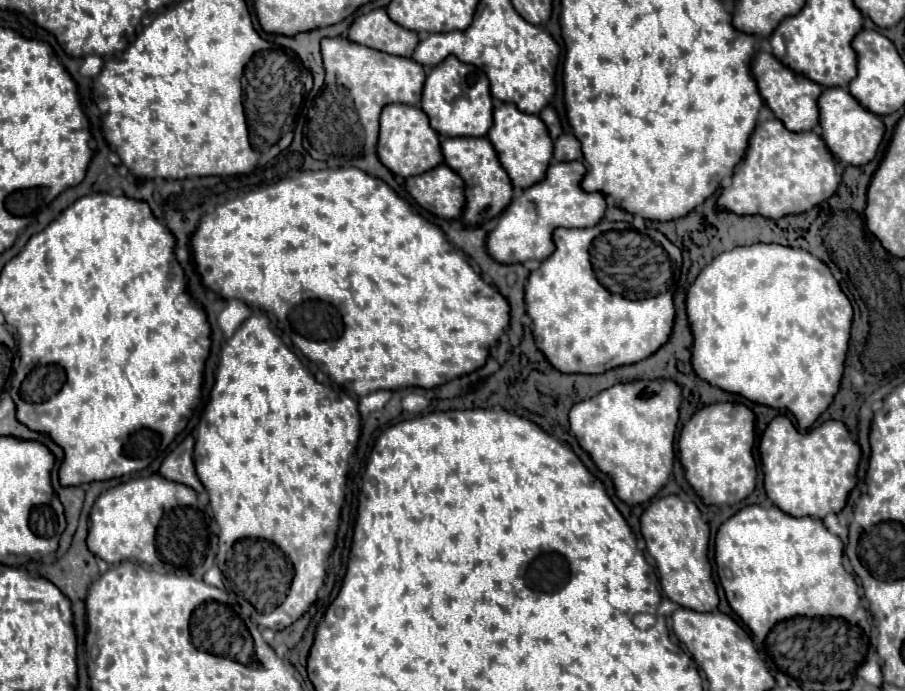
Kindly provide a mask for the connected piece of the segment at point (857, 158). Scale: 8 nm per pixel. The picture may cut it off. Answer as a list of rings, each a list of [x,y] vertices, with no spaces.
[[[824,88],[824,92],[818,98],[818,110],[820,110],[820,126],[822,126],[822,140],[826,142],[828,150],[840,164],[850,166],[864,166],[868,164],[880,146],[884,124],[882,120],[864,110],[848,90],[844,88]]]

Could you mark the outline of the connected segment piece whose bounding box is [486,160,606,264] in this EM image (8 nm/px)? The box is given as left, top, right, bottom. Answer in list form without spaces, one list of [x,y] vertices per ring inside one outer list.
[[[552,162],[544,180],[526,188],[510,202],[500,216],[496,228],[488,234],[486,250],[500,264],[522,264],[526,260],[546,260],[552,246],[552,232],[556,228],[588,228],[596,226],[606,210],[602,194],[588,194],[580,190],[580,180],[586,168],[582,162]]]

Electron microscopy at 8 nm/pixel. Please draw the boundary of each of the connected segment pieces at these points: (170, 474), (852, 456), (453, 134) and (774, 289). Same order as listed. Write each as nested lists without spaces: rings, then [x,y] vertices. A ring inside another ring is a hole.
[[[194,438],[182,440],[182,442],[164,458],[164,462],[162,462],[162,476],[168,478],[168,480],[172,480],[172,482],[190,486],[190,488],[194,488],[198,494],[202,494],[202,492],[204,492],[204,486],[200,484],[200,480],[196,478],[196,472],[194,472],[192,448],[194,448]]]
[[[776,416],[760,438],[760,460],[764,470],[766,496],[784,514],[824,518],[830,512],[840,512],[848,492],[856,484],[860,446],[852,440],[846,426],[828,420],[818,428],[802,434],[786,416]]]
[[[454,56],[446,58],[442,64],[434,66],[426,78],[420,108],[430,118],[430,126],[448,138],[462,138],[462,136],[486,136],[492,126],[492,96],[490,96],[490,82],[486,74],[472,66],[458,62]]]
[[[752,244],[752,246],[738,246],[730,252],[724,252],[724,254],[716,256],[688,288],[688,292],[686,292],[686,316],[688,316],[692,336],[694,336],[692,368],[694,368],[696,376],[702,378],[704,382],[708,382],[710,386],[720,388],[720,390],[730,392],[730,394],[740,394],[754,404],[762,404],[762,406],[770,406],[770,408],[778,408],[778,410],[788,410],[794,416],[800,430],[810,428],[814,424],[814,420],[830,406],[830,402],[838,390],[842,370],[844,370],[844,358],[846,358],[846,350],[848,350],[850,322],[852,322],[852,304],[846,298],[846,294],[840,290],[830,268],[826,264],[822,264],[818,258],[814,258],[812,254],[808,254],[804,250],[796,250],[796,248],[786,248],[780,244]]]

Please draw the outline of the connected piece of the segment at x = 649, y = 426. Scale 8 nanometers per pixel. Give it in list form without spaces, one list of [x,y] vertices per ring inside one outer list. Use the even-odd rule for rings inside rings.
[[[670,380],[616,384],[572,406],[570,432],[594,464],[612,478],[616,496],[628,506],[638,506],[650,502],[672,472],[678,408],[680,388]]]

